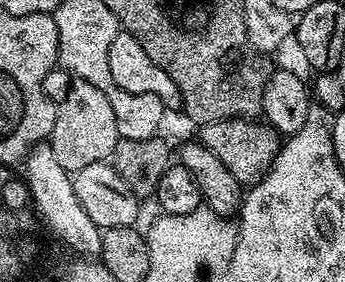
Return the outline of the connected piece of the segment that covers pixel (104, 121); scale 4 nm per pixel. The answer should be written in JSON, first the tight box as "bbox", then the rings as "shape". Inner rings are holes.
{"bbox":[44,67,120,174],"shape":[[[59,67],[44,78],[44,90],[56,106],[56,126],[52,126],[48,143],[60,166],[73,174],[84,170],[84,166],[92,166],[92,162],[109,161],[120,137],[116,130],[116,114],[112,114],[112,105],[104,98],[104,93],[96,90],[92,82],[84,82],[84,78],[76,78]]]}

